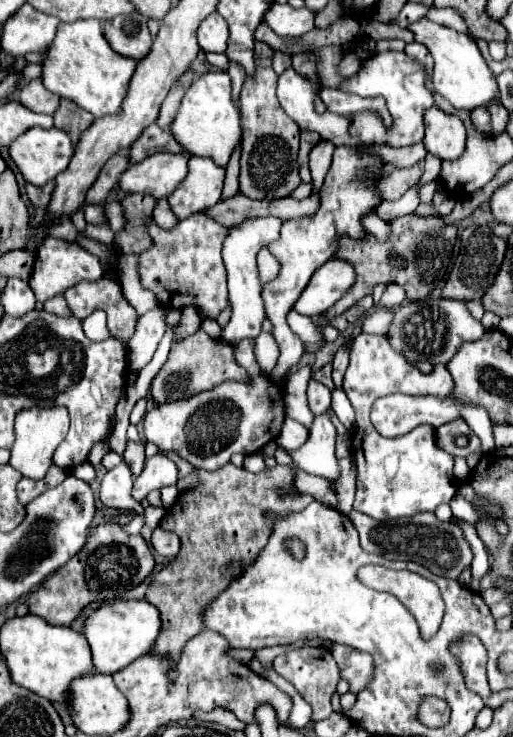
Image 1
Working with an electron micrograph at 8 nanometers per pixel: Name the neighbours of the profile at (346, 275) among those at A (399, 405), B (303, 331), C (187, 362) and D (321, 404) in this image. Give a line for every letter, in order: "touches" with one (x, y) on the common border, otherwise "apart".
A: apart
B: touches (302, 314)
C: apart
D: apart

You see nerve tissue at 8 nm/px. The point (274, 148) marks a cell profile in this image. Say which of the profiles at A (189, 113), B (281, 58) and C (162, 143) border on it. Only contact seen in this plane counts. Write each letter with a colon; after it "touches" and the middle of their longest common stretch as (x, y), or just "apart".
A: touches (240, 124)
B: touches (272, 66)
C: apart

